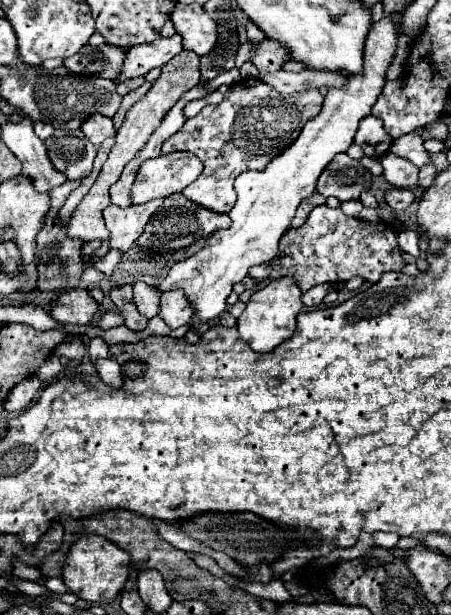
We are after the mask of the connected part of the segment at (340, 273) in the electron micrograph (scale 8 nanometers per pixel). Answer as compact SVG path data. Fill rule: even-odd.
M327 204L317 206L301 228L289 228L279 242L279 278L293 278L301 292L325 282L345 282L353 276L377 282L383 272L401 272L403 264L397 230L387 222L349 218L341 208L329 208Z

